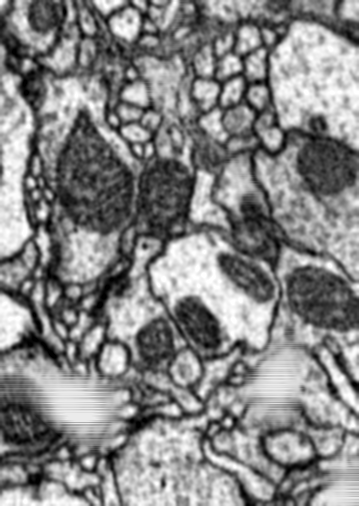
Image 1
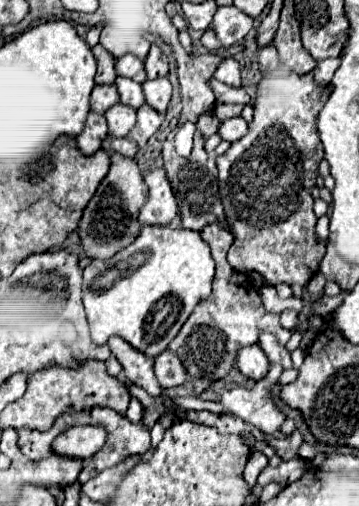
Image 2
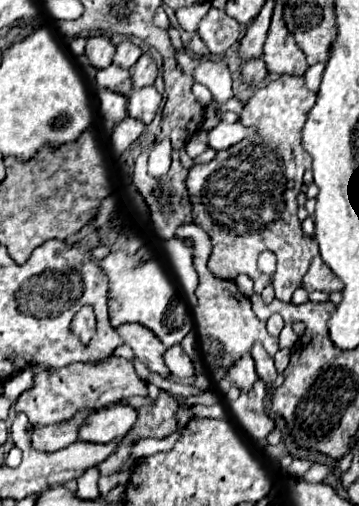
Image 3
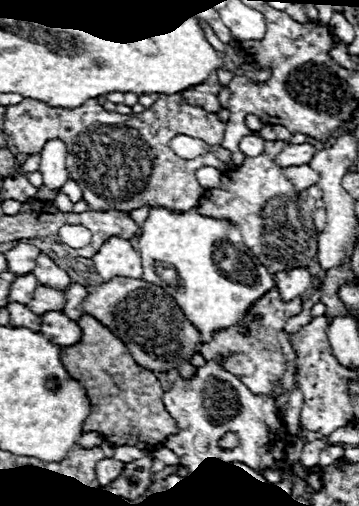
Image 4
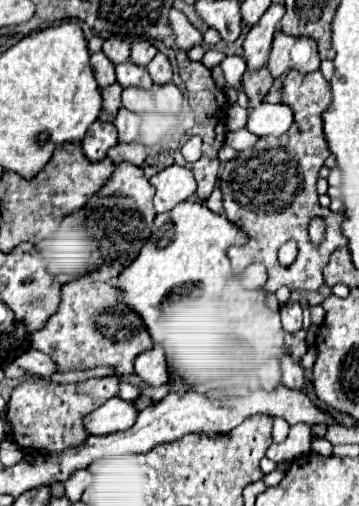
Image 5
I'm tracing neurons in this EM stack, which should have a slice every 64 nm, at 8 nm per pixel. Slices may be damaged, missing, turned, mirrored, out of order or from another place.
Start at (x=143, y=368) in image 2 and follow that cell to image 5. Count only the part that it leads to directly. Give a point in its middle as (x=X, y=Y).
(x=82, y=335)

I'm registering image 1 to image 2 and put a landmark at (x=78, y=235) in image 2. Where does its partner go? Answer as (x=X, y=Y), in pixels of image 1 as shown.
(x=280, y=235)

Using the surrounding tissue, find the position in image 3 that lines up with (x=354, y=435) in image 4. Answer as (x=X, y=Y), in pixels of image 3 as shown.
(x=19, y=433)

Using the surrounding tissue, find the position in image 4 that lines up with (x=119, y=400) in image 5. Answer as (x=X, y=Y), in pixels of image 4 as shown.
(x=323, y=322)

